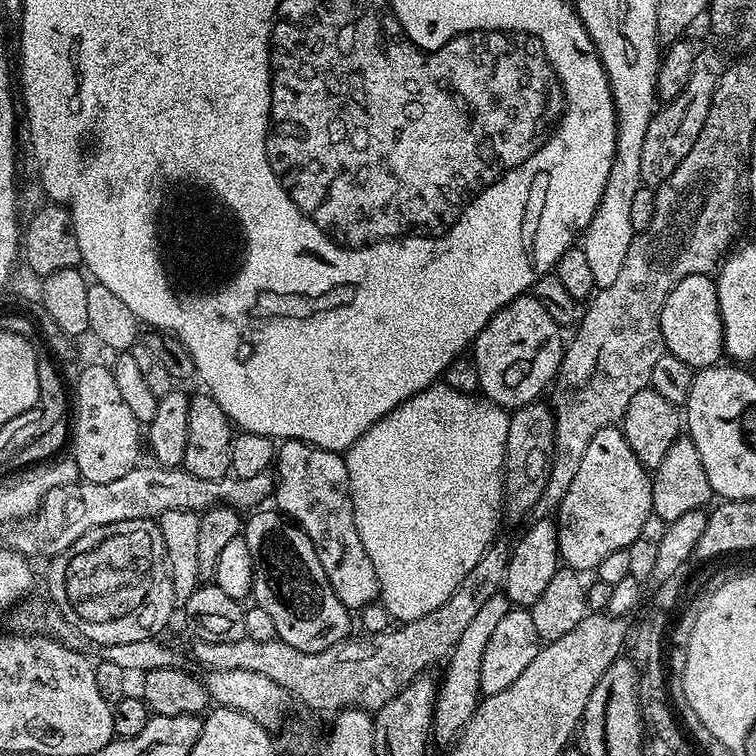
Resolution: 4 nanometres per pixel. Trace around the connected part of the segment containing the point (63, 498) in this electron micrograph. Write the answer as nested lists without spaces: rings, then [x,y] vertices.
[[[137,466],[130,474],[114,478],[114,482],[89,484],[77,482],[66,486],[54,486],[42,498],[40,509],[23,526],[17,527],[11,543],[19,551],[28,554],[41,552],[45,558],[57,556],[62,550],[74,546],[82,534],[98,526],[127,520],[151,520],[166,514],[166,510],[190,510],[204,513],[216,505],[227,505],[237,510],[256,510],[264,499],[274,492],[274,476],[265,470],[254,474],[254,478],[225,478],[223,480],[203,480],[190,474],[185,468],[161,468]]]

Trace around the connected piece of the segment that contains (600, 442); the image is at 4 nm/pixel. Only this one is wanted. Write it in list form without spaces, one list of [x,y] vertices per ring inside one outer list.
[[[613,426],[598,430],[594,438],[590,438],[590,446],[586,446],[586,454],[582,454],[582,463],[578,465],[578,474],[574,474],[574,482],[570,482],[570,490],[566,490],[566,498],[562,498],[560,507],[554,516],[561,561],[567,567],[575,568],[581,574],[591,573],[607,558],[623,548],[629,548],[645,531],[644,523],[652,516],[652,476],[649,469],[630,450],[630,442],[626,442],[623,431]]]

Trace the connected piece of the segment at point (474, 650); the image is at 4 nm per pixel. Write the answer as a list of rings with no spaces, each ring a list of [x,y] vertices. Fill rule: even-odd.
[[[499,591],[494,594],[474,614],[473,621],[466,626],[462,636],[452,648],[447,657],[445,666],[446,672],[444,678],[439,681],[437,687],[436,704],[434,706],[433,735],[446,742],[445,744],[455,741],[459,737],[461,729],[468,724],[470,717],[473,716],[481,699],[481,668],[482,659],[486,652],[487,643],[490,642],[491,635],[494,634],[495,627],[502,622],[503,618],[511,612],[512,603],[507,593]]]

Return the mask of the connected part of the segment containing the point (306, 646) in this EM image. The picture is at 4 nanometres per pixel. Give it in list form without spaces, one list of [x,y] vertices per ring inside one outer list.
[[[253,511],[249,515],[252,517],[243,521],[242,535],[252,559],[251,595],[256,596],[255,603],[270,614],[278,639],[303,652],[321,652],[340,640],[349,639],[351,632],[348,631],[352,628],[352,620],[348,617],[351,616],[350,609],[338,602],[338,594],[334,594],[334,586],[330,586],[330,578],[326,578],[326,570],[322,570],[322,562],[318,562],[318,554],[310,538],[279,511],[264,511]]]

